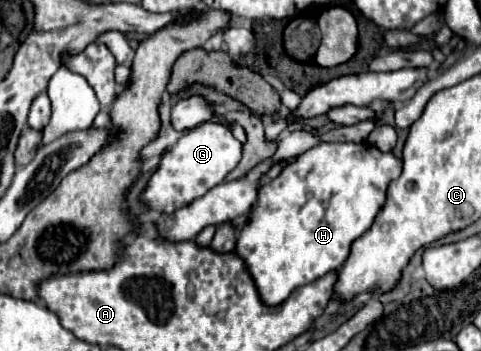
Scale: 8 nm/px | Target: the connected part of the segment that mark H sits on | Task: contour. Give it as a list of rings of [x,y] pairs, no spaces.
[[[319,143],[319,145],[311,147],[309,151],[305,151],[303,155],[299,155],[297,161],[289,163],[289,165],[281,171],[281,175],[279,175],[277,179],[273,179],[271,183],[263,185],[263,189],[259,189],[259,201],[251,207],[251,211],[249,211],[249,221],[247,221],[247,225],[243,225],[243,229],[239,229],[237,243],[235,243],[235,253],[245,261],[245,267],[247,267],[247,271],[249,271],[253,283],[257,285],[257,291],[259,291],[261,301],[263,301],[265,305],[269,305],[269,307],[281,305],[281,303],[291,295],[293,289],[297,289],[297,287],[301,287],[301,285],[307,285],[307,283],[311,283],[311,281],[315,281],[315,279],[319,279],[319,277],[323,277],[323,275],[327,275],[327,273],[339,269],[339,267],[345,263],[345,259],[349,257],[351,243],[353,243],[355,239],[359,239],[359,237],[371,227],[373,219],[377,217],[377,213],[381,211],[381,207],[383,207],[383,203],[385,203],[385,193],[387,193],[389,183],[391,183],[393,179],[397,179],[399,175],[401,175],[401,161],[399,161],[393,153],[383,153],[383,151],[379,151],[375,145],[365,145],[365,143],[359,143],[359,145],[357,145],[357,143]]]

